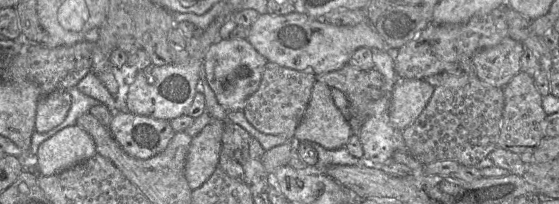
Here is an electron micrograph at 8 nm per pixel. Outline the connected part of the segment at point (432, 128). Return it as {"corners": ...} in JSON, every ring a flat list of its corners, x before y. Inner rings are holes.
{"corners":[[441,73,441,81,417,119,403,130,408,152,426,165,440,160,453,160,460,165,477,166,495,150,505,98,503,88,481,81,477,75,459,77]]}

